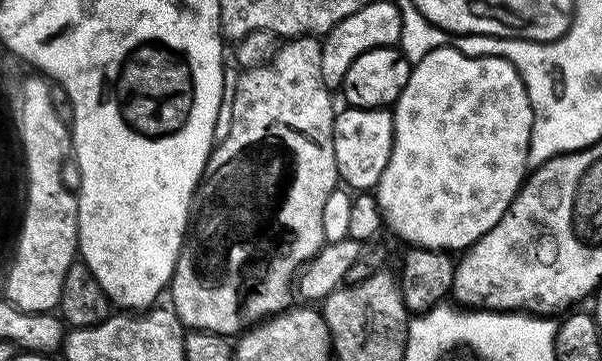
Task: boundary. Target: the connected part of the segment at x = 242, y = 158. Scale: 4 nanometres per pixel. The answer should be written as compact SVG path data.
M318 36L292 37L284 40L276 48L270 60L262 65L244 68L236 79L236 93L233 95L232 123L229 133L212 148L207 166L203 168L203 177L199 181L199 188L193 198L194 204L197 206L193 213L193 223L188 224L187 236L183 239L183 246L179 252L169 286L170 308L175 310L175 314L188 330L200 329L224 335L238 335L248 327L265 321L269 317L274 317L275 314L282 313L284 309L292 308L293 276L300 267L306 266L307 262L325 244L321 231L321 210L325 207L325 199L329 199L329 195L340 184L340 180L337 159L333 159L333 123L335 122L337 105L331 102L332 90L328 89L325 79L321 75L322 50L323 47Z

